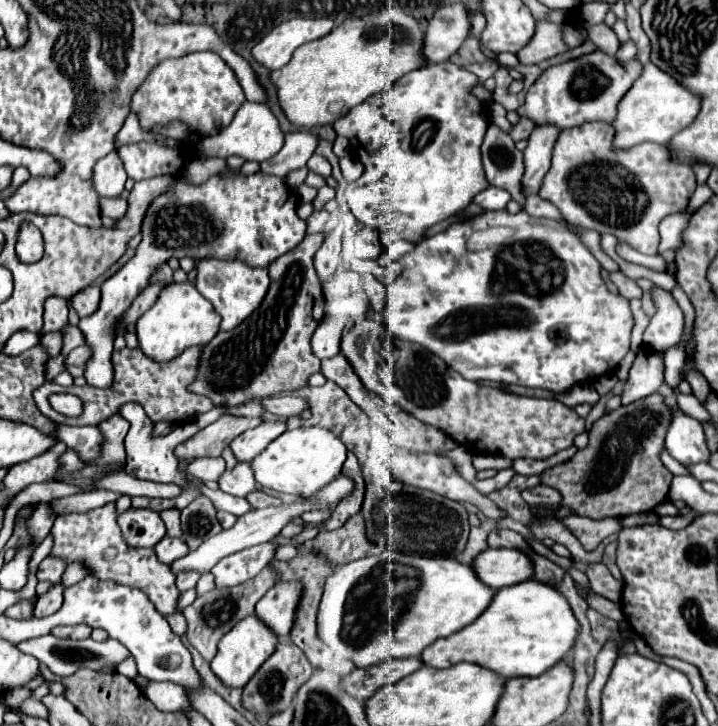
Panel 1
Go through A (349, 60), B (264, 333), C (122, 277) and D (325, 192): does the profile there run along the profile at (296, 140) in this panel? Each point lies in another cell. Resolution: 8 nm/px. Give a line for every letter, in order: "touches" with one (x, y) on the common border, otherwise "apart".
A: touches (304, 128)
B: apart
C: touches (272, 174)
D: apart

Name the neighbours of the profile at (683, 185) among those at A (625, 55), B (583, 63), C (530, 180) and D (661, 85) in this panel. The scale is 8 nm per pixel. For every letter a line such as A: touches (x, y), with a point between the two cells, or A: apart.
A: apart
B: touches (587, 122)
C: touches (550, 161)
D: touches (632, 146)

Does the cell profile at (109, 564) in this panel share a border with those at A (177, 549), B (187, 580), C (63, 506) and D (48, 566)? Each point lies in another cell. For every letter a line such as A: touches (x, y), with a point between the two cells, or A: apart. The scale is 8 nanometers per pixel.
A: touches (159, 559)
B: touches (176, 584)
C: touches (85, 511)
D: touches (60, 558)

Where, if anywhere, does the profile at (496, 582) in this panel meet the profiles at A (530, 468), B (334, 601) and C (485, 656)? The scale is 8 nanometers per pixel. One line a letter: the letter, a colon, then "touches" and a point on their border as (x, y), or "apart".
A: apart
B: touches (479, 578)
C: touches (515, 584)

